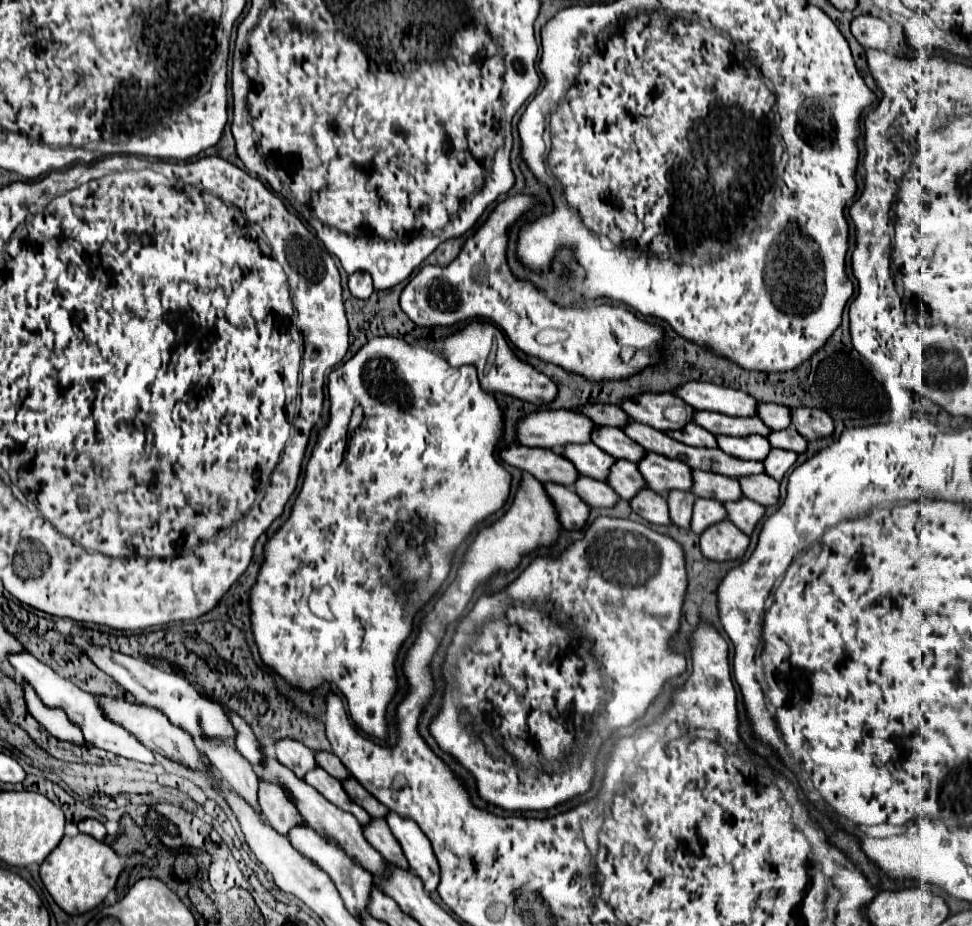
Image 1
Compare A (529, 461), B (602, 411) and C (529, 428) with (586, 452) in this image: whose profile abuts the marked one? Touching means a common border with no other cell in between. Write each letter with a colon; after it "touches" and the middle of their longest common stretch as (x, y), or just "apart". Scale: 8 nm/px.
A: touches (570, 462)
B: apart
C: touches (575, 443)

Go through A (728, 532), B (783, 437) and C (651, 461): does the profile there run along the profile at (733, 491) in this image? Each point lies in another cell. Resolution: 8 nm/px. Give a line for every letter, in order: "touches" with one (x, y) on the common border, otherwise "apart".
A: apart
B: apart
C: touches (691, 480)

